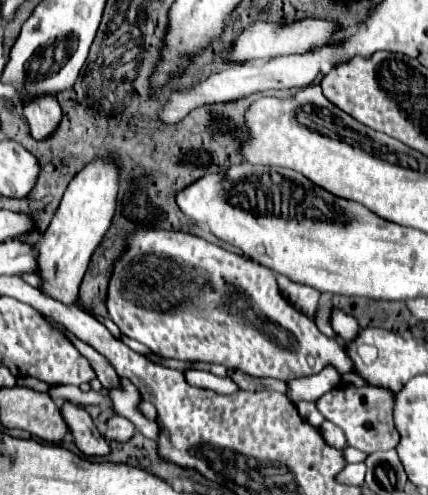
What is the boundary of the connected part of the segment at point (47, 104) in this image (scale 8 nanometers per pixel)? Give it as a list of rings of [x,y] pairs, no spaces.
[[[41,94],[23,102],[23,116],[27,118],[31,136],[47,138],[61,120],[61,108],[53,94]]]

